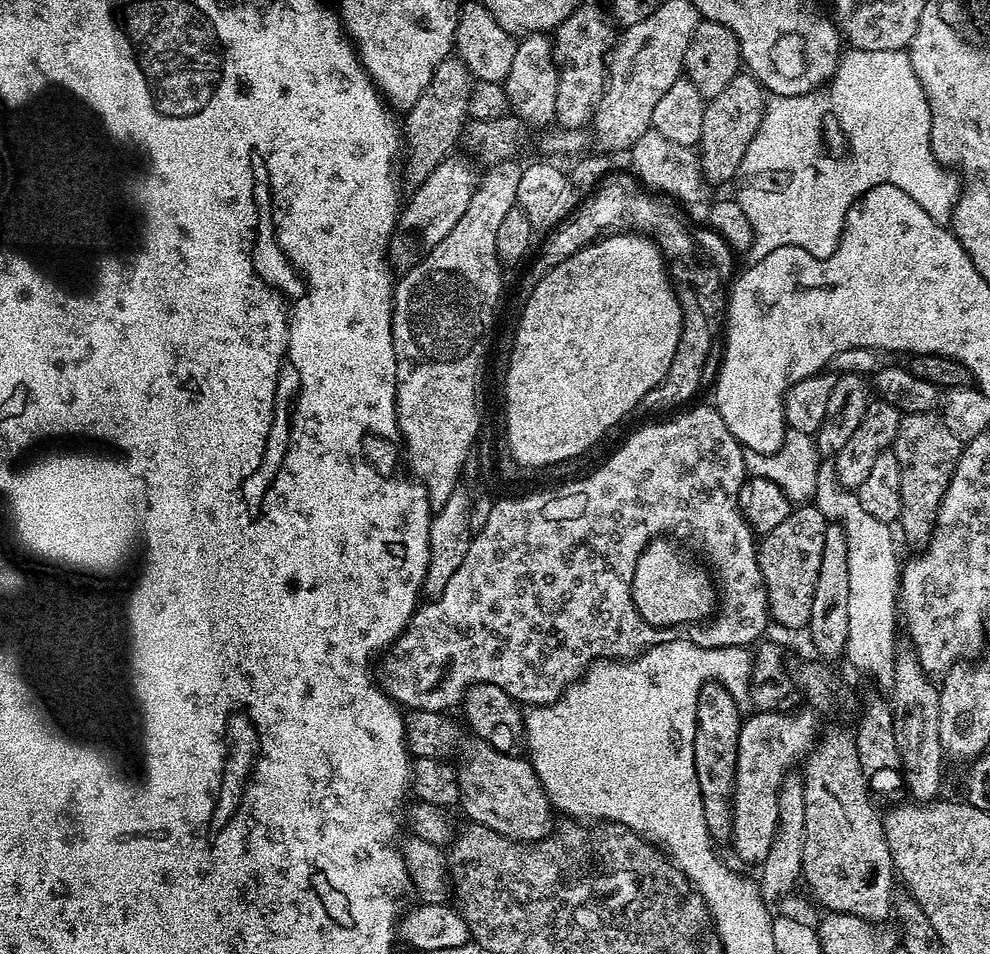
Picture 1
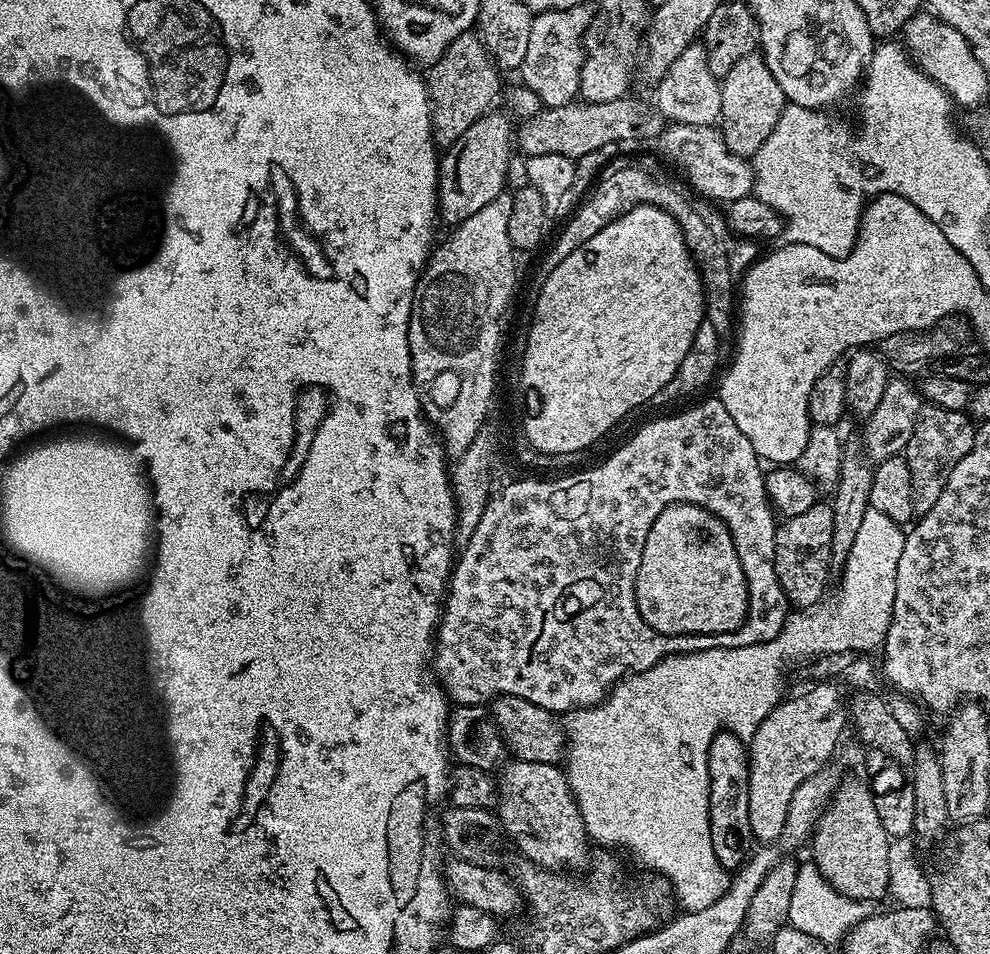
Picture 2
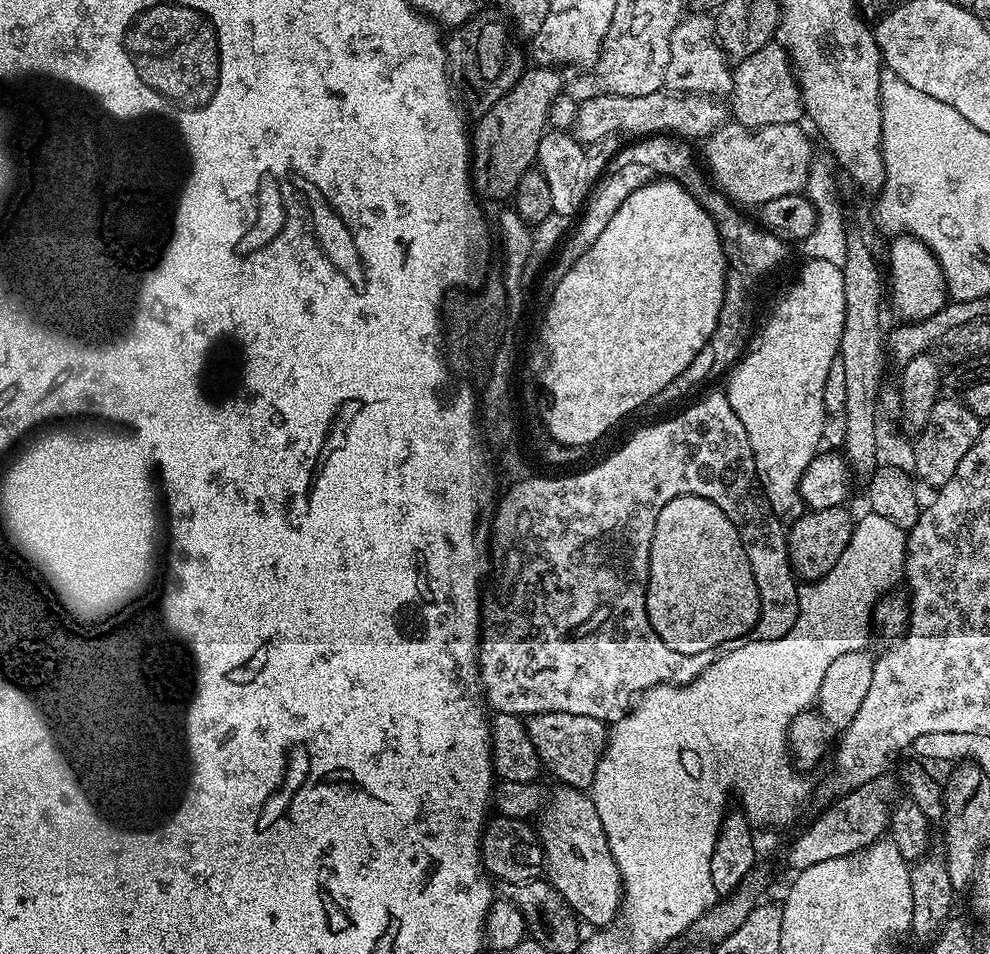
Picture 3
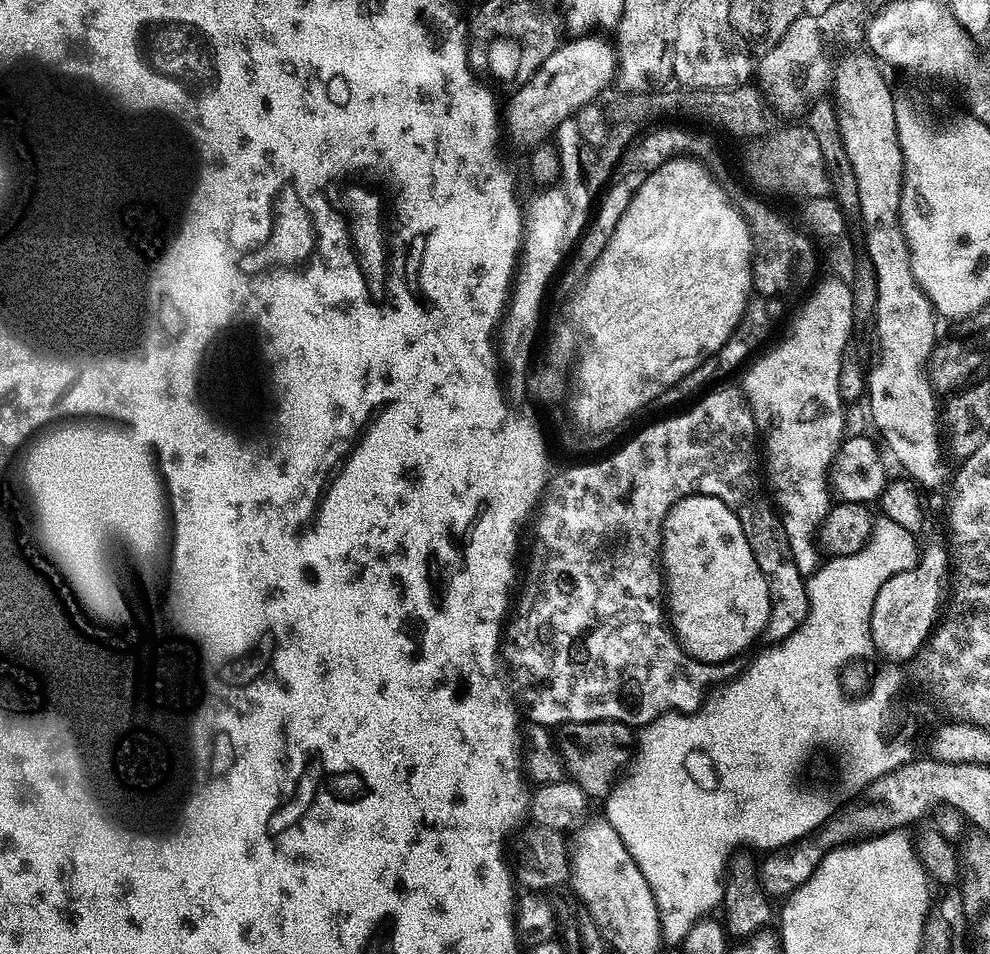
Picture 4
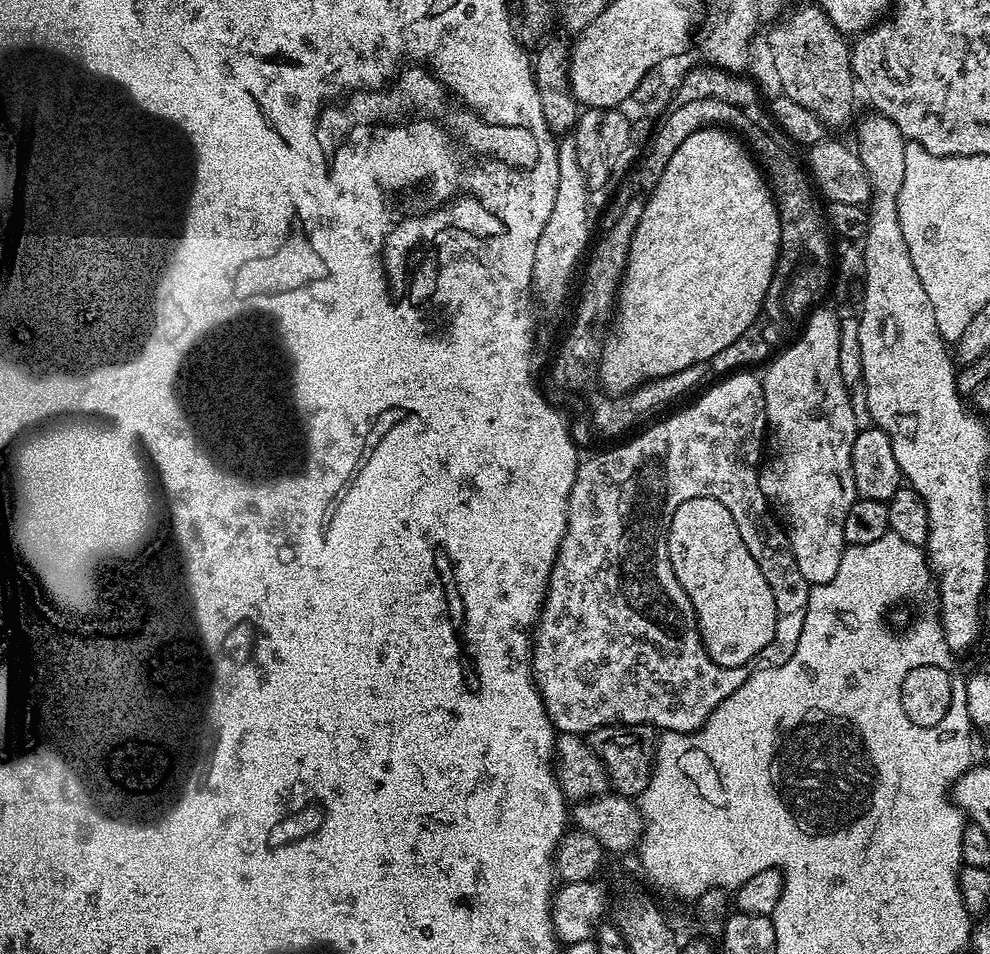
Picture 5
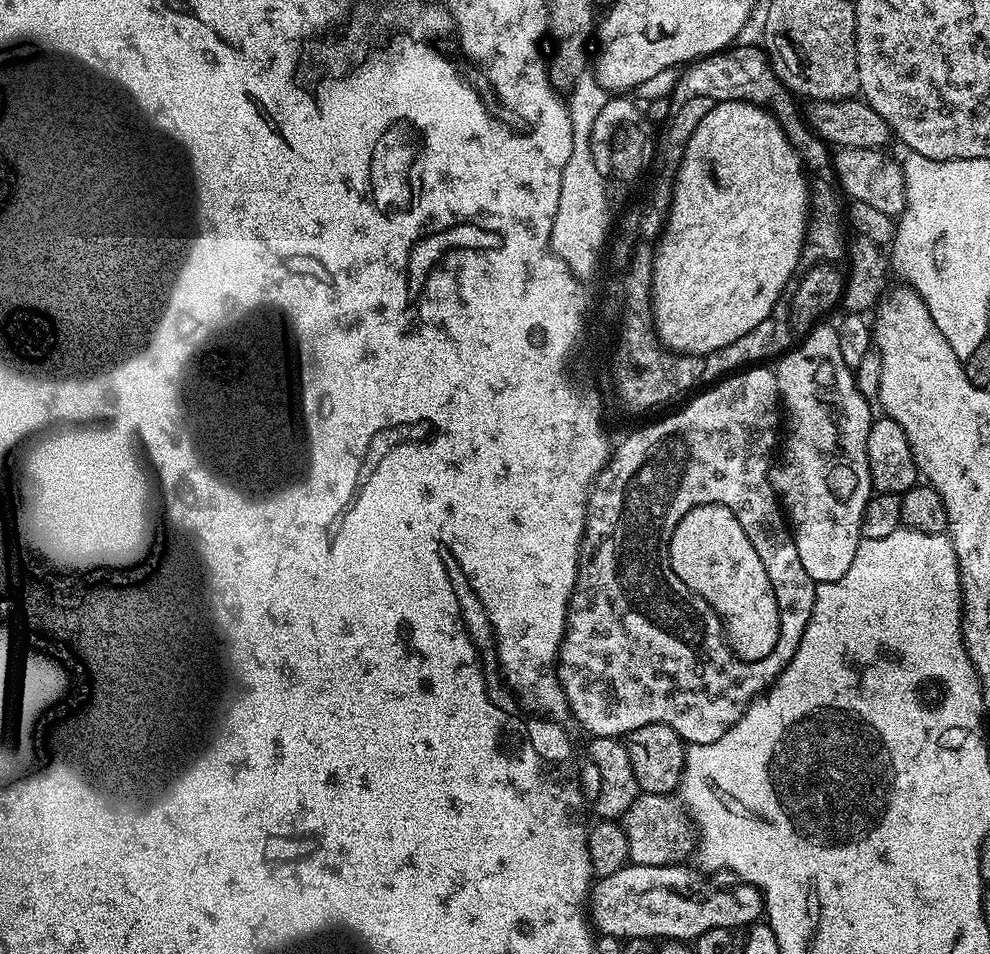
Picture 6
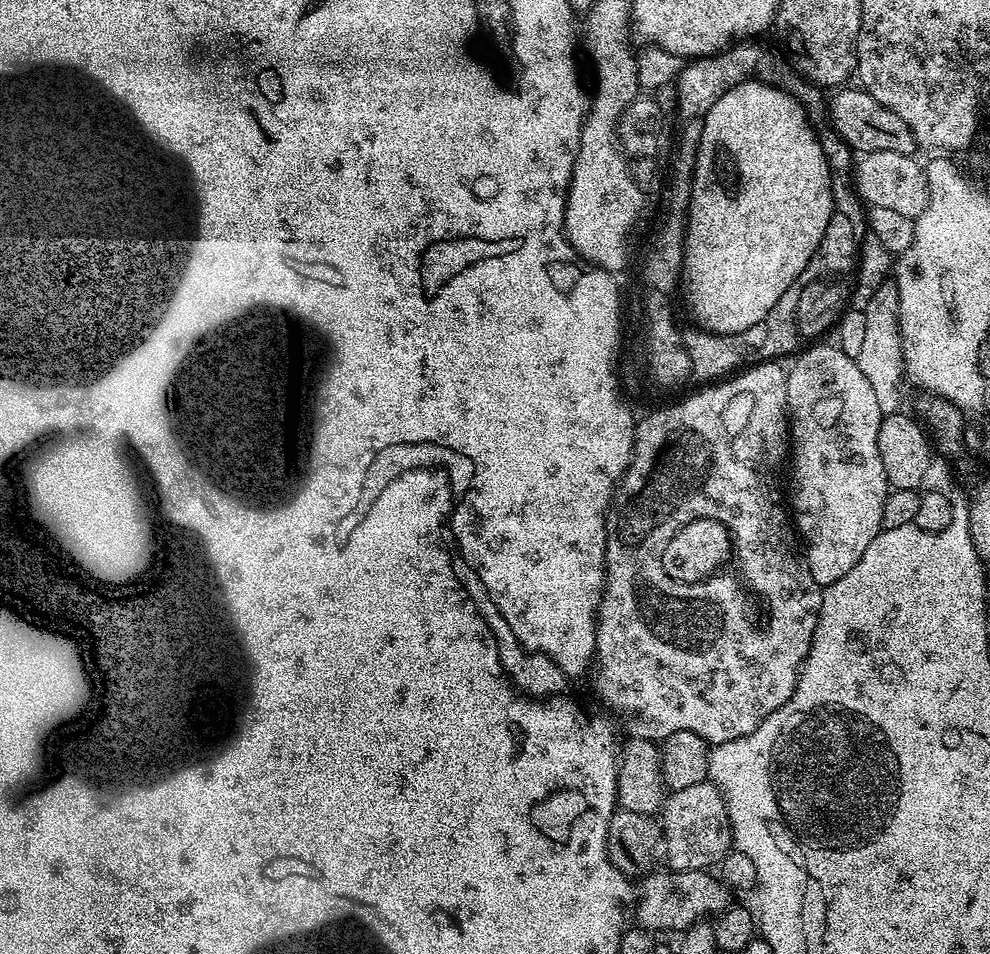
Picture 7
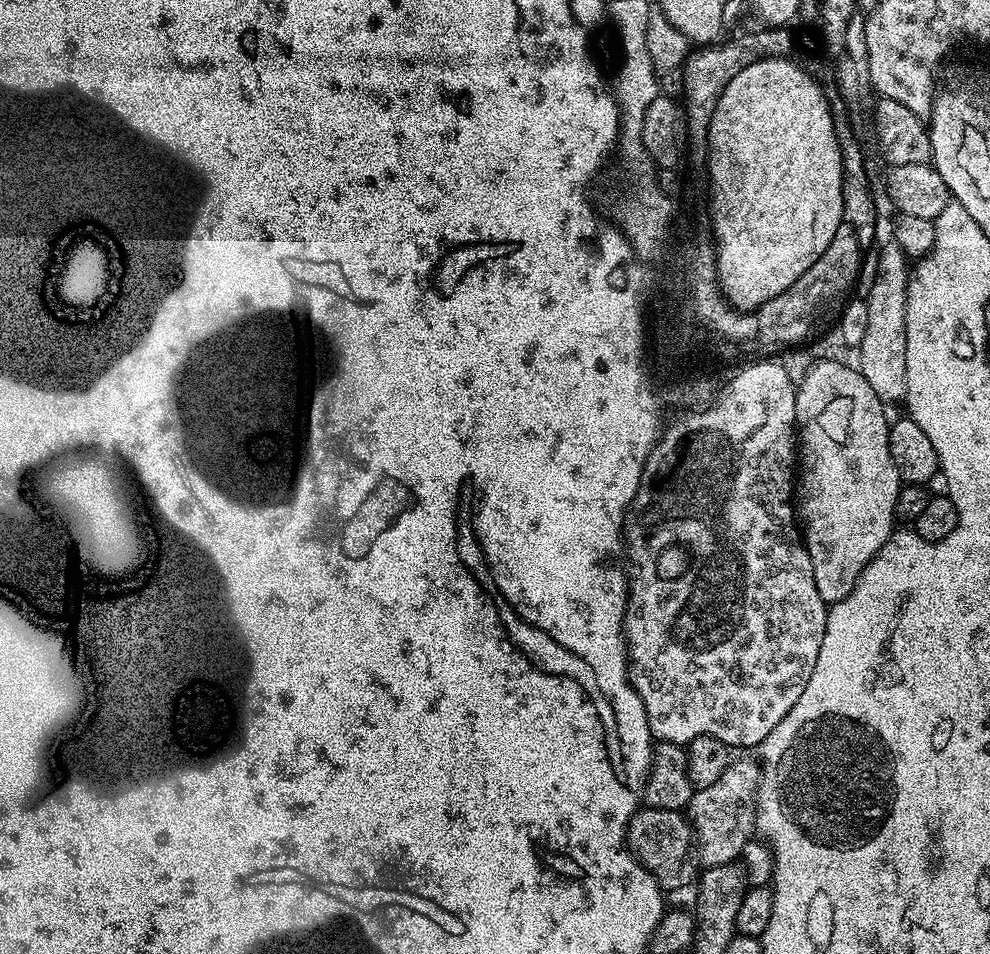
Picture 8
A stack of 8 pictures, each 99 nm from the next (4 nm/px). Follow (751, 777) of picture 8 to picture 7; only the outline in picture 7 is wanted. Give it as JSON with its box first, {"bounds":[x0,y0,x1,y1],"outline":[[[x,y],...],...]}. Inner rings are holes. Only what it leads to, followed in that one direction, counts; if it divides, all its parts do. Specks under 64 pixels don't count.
{"bounds":[658,782,733,872],"outline":[[[711,782],[672,792],[658,813],[658,823],[663,851],[668,851],[667,867],[673,872],[703,872],[711,869],[719,865],[733,847],[732,827],[728,825],[724,796]]]}

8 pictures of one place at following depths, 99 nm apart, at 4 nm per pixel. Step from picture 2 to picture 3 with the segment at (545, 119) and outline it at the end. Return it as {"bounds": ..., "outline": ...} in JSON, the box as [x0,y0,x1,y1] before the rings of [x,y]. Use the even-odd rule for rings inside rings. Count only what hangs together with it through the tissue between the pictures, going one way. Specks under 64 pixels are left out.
{"bounds":[570,90,730,146],"outline":[[[667,90],[641,96],[623,96],[610,91],[605,91],[603,95],[579,101],[577,117],[574,118],[570,131],[585,146],[607,136],[643,138],[665,135],[678,136],[689,142],[700,142],[730,120],[729,105],[715,96],[677,94]]]}

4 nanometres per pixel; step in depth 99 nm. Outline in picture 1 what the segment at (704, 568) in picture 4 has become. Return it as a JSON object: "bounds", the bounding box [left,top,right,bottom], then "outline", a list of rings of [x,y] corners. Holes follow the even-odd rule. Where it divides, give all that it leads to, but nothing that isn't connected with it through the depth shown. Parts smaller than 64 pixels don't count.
{"bounds":[632,537,718,627],"outline":[[[656,537],[644,548],[635,564],[632,597],[641,618],[656,627],[679,627],[701,623],[713,615],[718,590],[707,572],[694,564],[687,554],[667,537]]]}

